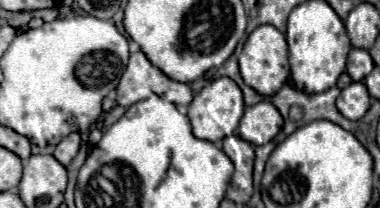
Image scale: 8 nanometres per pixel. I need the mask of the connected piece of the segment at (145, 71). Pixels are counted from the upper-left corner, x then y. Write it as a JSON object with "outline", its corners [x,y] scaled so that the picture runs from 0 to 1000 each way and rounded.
{"outline":[[[374,245],[347,255],[337,322],[305,418],[305,495],[342,514],[347,495],[384,476],[395,447],[437,466],[463,505],[495,505],[511,466],[495,399],[453,389],[437,370],[411,313],[389,293]]]}

